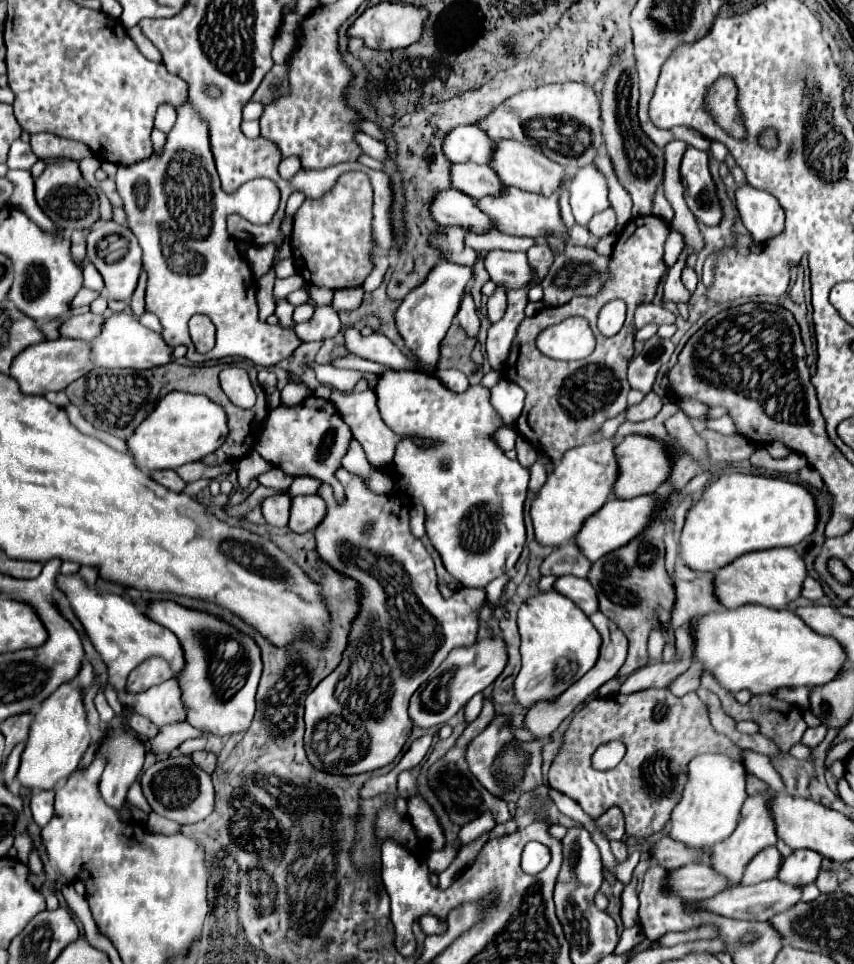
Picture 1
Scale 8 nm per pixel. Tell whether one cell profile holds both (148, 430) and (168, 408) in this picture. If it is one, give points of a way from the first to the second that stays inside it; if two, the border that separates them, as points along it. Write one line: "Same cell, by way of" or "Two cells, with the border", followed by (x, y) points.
Same cell, by way of (156, 418)

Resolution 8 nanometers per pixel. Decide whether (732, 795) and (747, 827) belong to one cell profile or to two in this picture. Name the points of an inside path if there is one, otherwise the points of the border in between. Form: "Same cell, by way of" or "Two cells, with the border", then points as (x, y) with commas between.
Two cells, with the border (711, 847), (715, 846), (718, 842), (723, 842), (736, 830), (744, 802), (748, 799), (749, 795)

